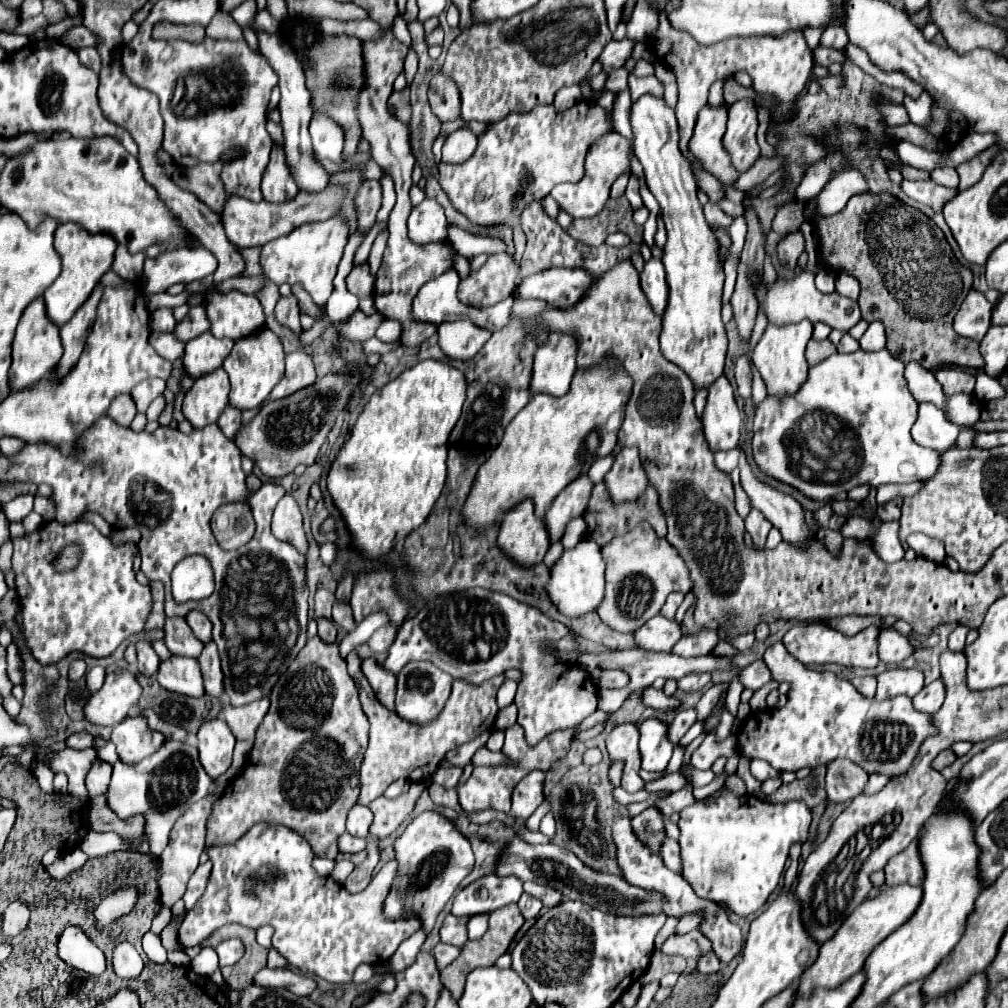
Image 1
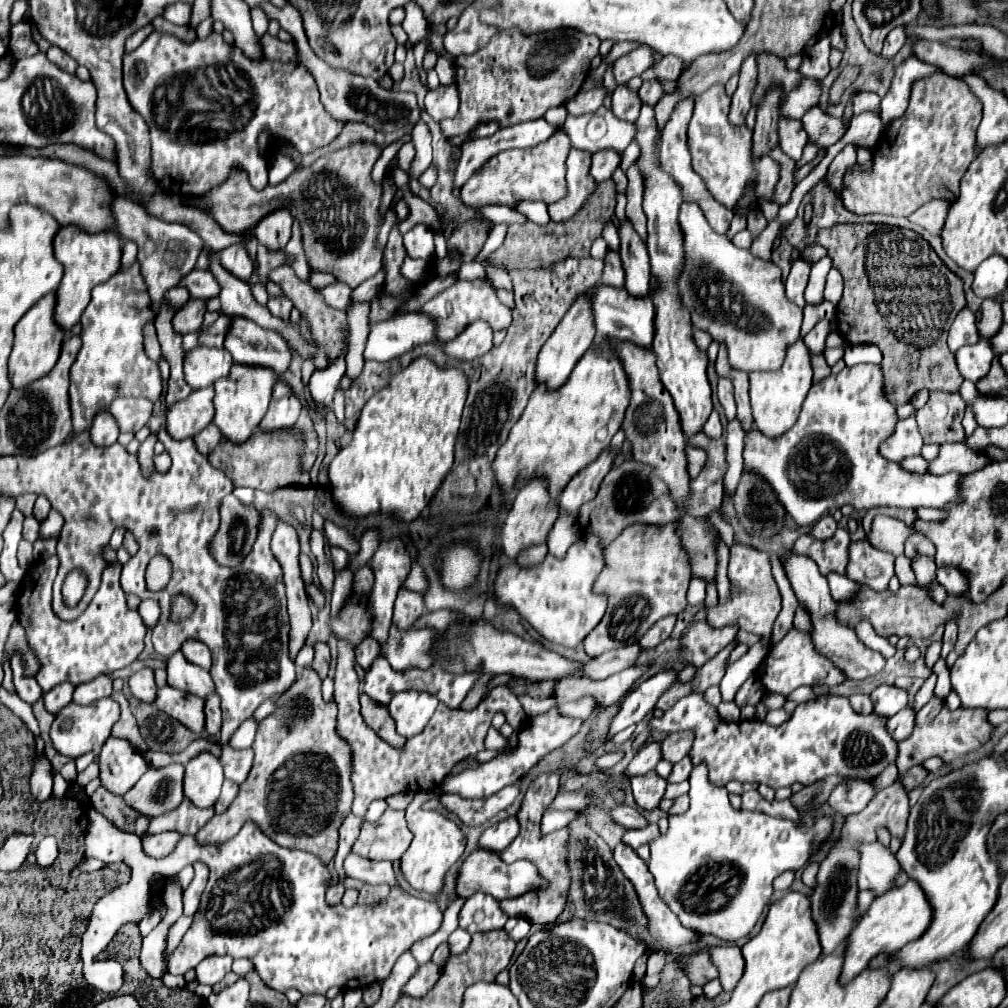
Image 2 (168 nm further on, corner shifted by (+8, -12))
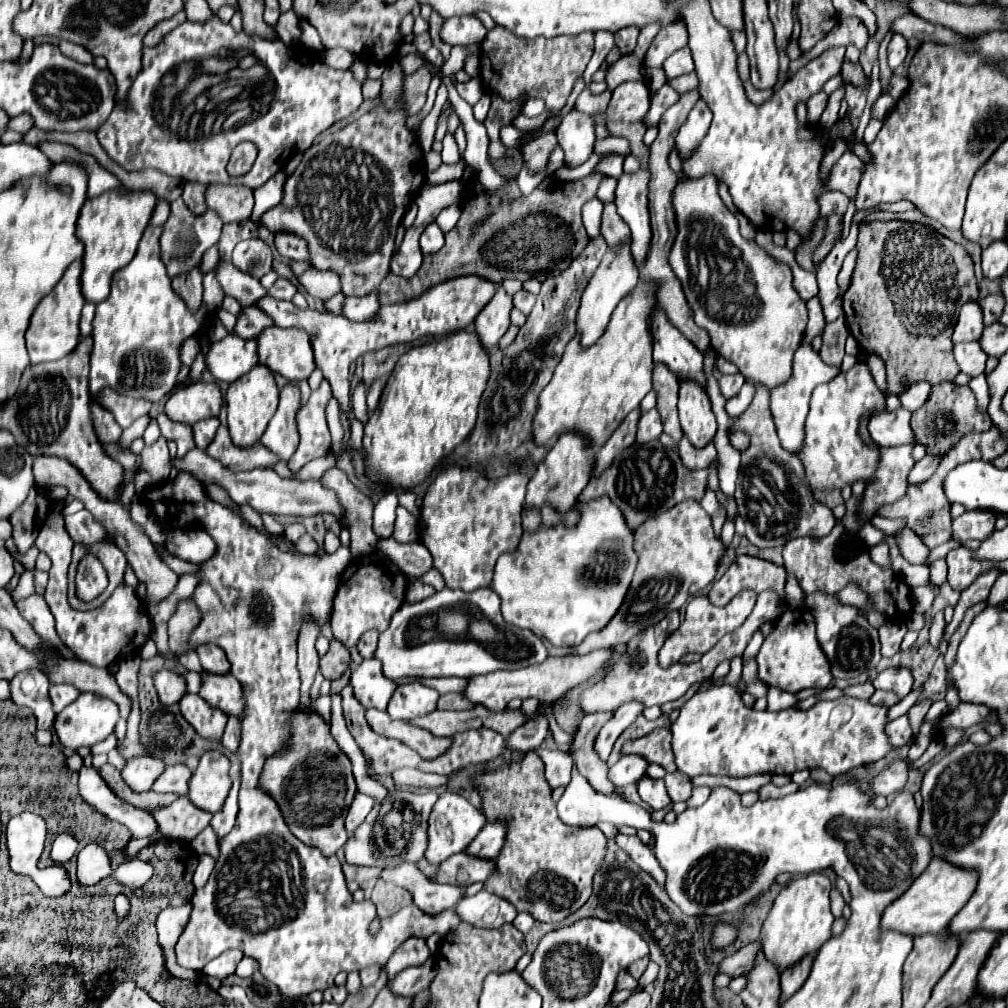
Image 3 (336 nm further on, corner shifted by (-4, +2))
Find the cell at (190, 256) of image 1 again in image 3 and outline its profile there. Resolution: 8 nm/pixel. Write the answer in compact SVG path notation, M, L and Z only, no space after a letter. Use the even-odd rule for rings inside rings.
M220 262L218 280L222 284L224 294L236 298L242 306L254 306L258 300L266 296L266 288L262 288L262 284L256 278L250 278L250 274L234 270L230 262Z

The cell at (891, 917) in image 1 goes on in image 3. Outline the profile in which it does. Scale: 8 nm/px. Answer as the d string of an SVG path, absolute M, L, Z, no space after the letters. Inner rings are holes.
M934 856L930 866L914 880L914 884L906 890L906 894L900 896L890 906L890 910L884 912L882 928L898 930L898 932L904 932L910 936L938 934L966 906L966 902L970 900L970 896L976 890L976 882L978 882L976 870L966 870L966 868L954 866L954 864Z

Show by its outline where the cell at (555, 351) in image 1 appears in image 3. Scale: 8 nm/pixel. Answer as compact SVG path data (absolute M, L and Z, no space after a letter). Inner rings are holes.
M624 242L618 248L610 248L604 254L598 270L594 272L592 280L588 282L588 286L584 288L584 294L582 294L578 320L576 320L578 334L582 336L582 346L590 346L602 336L602 332L606 330L606 326L610 322L614 308L636 284L638 284L638 268L634 264L634 256L630 252L630 242Z

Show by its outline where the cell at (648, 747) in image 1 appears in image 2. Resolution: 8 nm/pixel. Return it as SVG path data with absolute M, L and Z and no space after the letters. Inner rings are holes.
M656 770L646 772L642 776L630 776L628 780L630 780L632 794L634 794L638 806L650 810L660 804L662 794L666 790L666 780L662 776L658 776Z

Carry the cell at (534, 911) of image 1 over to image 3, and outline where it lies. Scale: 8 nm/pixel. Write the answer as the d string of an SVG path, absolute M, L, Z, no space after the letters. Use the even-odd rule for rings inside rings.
M520 912L520 914L514 918L512 924L516 926L516 930L520 930L522 934L526 934L526 932L534 926L534 918L530 918L530 914L526 914L526 912Z

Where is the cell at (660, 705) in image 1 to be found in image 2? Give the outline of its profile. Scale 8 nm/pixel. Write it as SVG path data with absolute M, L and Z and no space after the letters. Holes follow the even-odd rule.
M688 694L678 700L660 718L652 716L648 728L652 732L682 732L694 730L696 740L692 750L694 764L706 762L710 780L724 786L730 780L768 784L770 788L790 786L792 782L814 784L826 776L852 776L852 778L874 778L888 764L898 758L898 740L886 728L888 718L878 714L858 714L852 710L846 696L822 694L814 700L796 706L792 716L780 724L770 726L760 720L726 722L718 716L716 708L704 702L702 694Z

